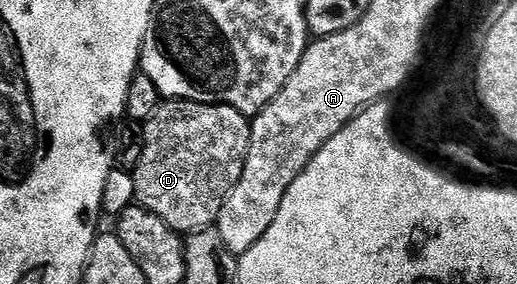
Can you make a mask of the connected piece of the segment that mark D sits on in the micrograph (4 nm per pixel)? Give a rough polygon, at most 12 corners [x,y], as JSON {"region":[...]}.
{"region":[[169,99],[143,124],[138,206],[174,231],[215,227],[251,124]]}

